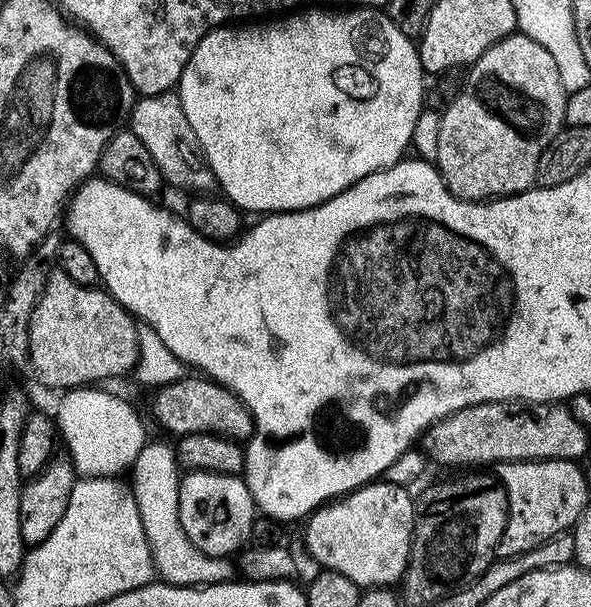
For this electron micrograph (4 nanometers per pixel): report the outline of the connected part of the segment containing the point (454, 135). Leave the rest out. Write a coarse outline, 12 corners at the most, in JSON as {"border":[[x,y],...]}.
{"border":[[516,31],[466,70],[434,164],[463,201],[536,184],[565,127],[552,55]]}

